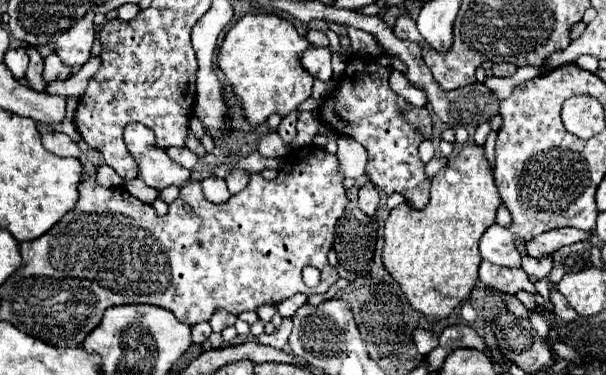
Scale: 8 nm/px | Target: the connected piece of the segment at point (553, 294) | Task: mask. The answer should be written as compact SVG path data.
M558 289L550 291L550 301L552 301L552 305L554 305L554 313L556 313L564 323L572 323L572 321L578 319L576 311L568 305L568 301L564 301L564 297L560 295Z

